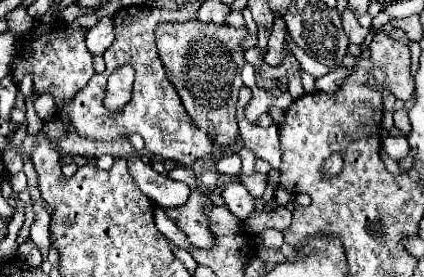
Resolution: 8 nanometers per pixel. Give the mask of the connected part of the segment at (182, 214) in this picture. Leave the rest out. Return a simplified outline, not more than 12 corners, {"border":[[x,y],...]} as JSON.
{"border":[[193,192],[181,208],[165,208],[187,240],[209,248],[213,234],[201,206],[211,200]]}

